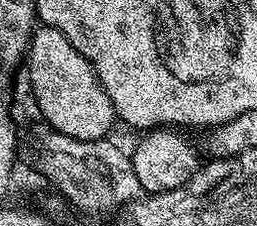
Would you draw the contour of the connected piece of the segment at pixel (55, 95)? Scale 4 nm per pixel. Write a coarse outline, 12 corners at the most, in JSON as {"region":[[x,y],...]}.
{"region":[[54,26],[29,40],[29,86],[52,129],[109,138],[111,96]]}

